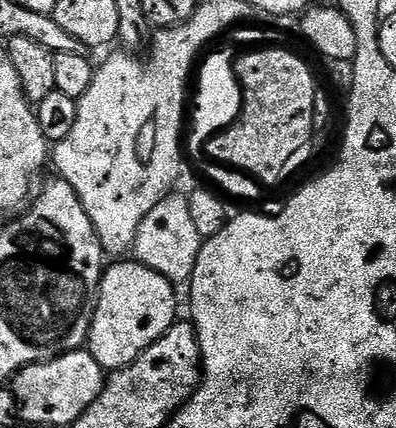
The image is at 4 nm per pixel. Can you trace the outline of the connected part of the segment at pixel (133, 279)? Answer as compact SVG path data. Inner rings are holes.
M133 258L110 263L101 273L87 350L102 370L126 368L143 354L178 319L175 286L163 274Z

